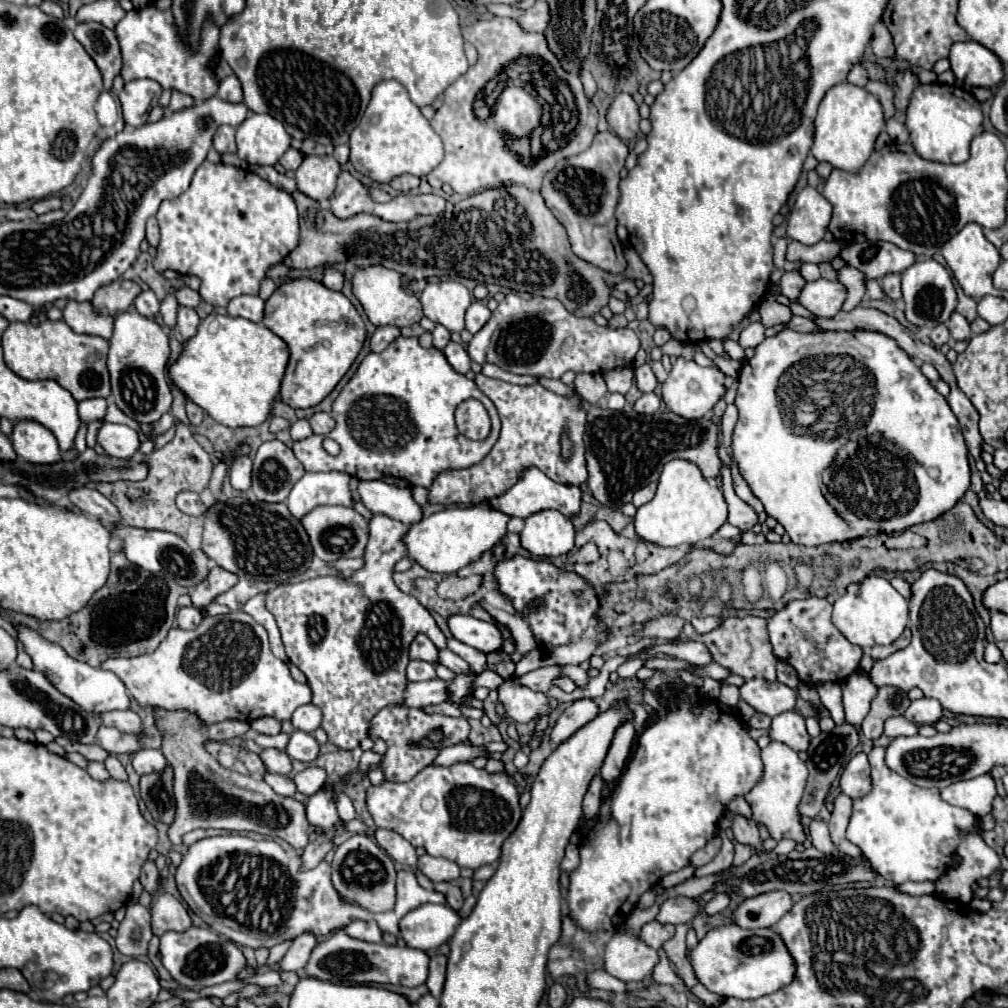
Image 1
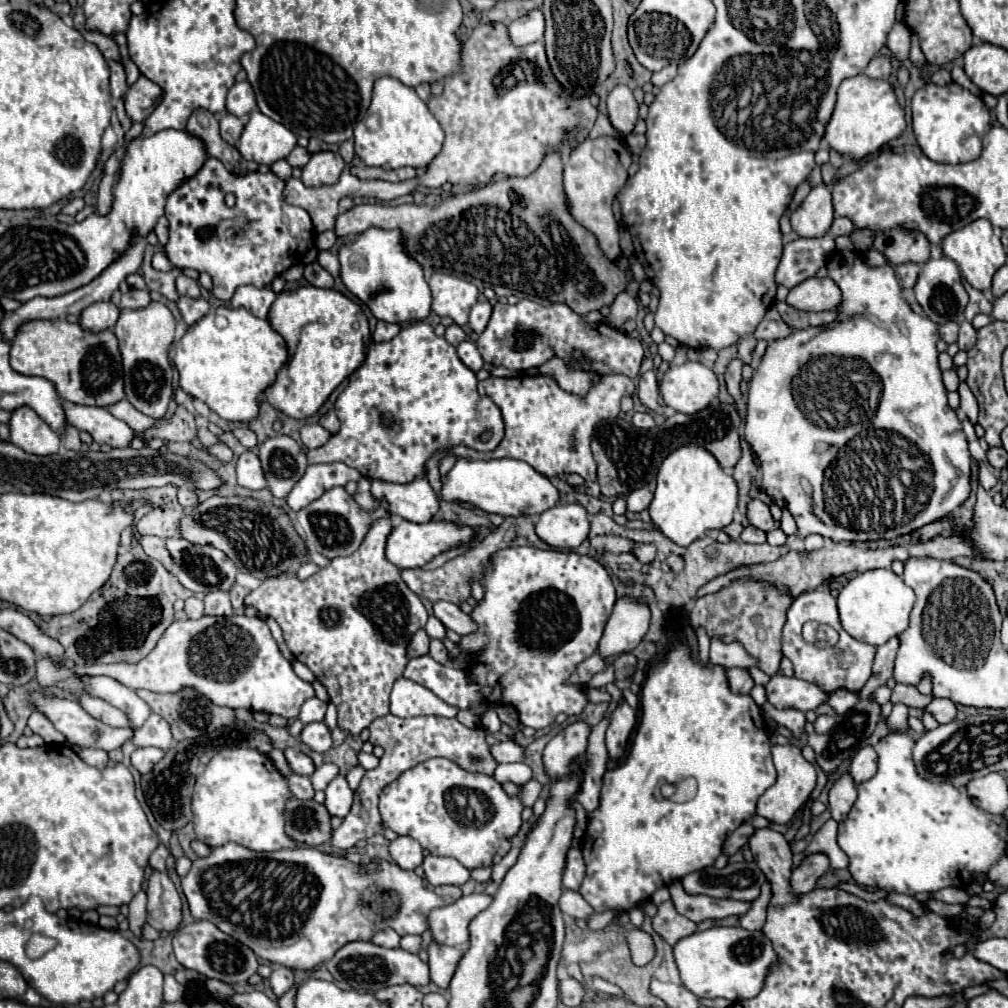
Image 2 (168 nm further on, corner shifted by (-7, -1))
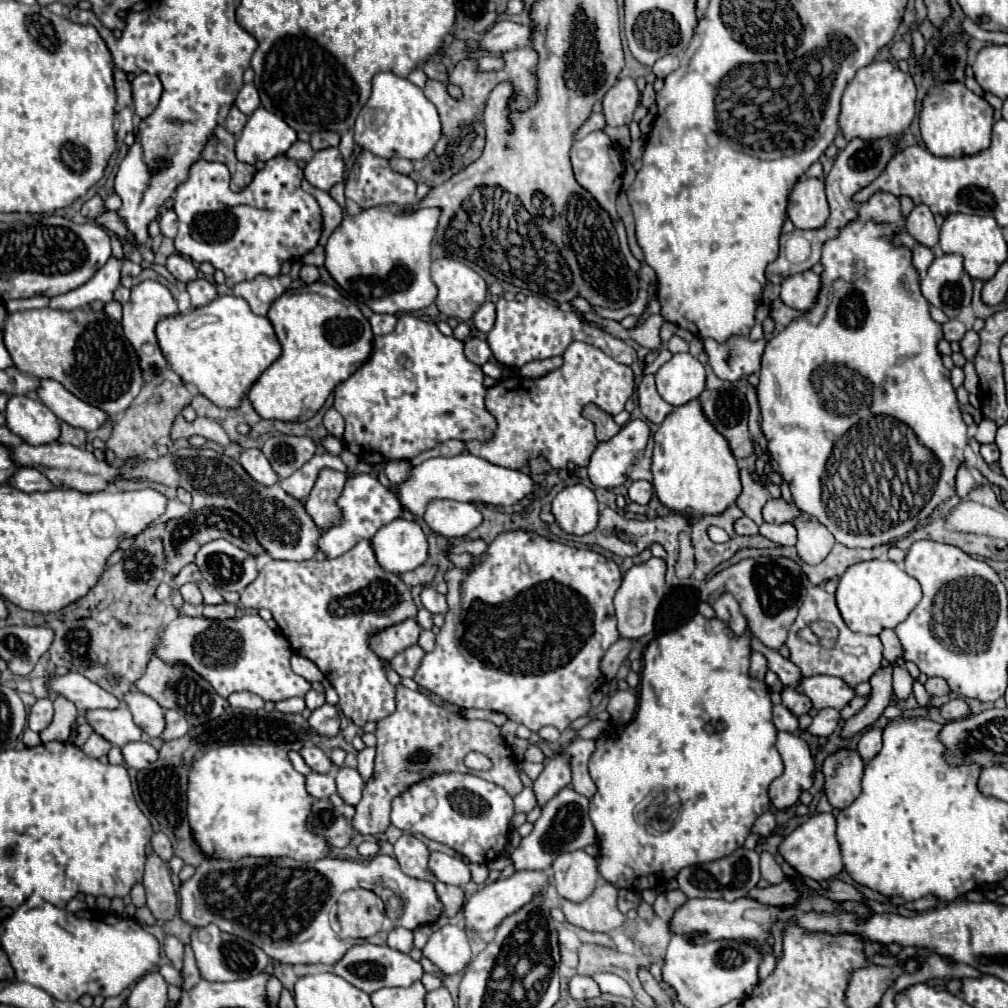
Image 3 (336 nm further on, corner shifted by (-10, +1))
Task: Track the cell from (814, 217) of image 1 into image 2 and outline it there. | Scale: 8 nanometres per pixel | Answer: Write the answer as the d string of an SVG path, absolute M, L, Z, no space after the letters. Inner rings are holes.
M825 185L813 187L805 201L791 213L791 227L799 237L823 237L833 223L831 191Z

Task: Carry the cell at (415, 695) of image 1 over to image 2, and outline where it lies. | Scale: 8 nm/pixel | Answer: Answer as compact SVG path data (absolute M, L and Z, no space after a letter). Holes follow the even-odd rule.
M401 677L393 685L391 713L397 717L417 717L417 715L455 717L457 709L441 701L431 689Z

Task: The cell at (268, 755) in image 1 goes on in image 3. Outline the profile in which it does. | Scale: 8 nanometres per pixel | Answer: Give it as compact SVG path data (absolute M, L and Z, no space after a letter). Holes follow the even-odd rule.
M306 745L300 755L304 757L304 761L312 767L312 771L316 773L332 773L334 771L334 763L330 761L328 753L324 753L320 747L316 745Z

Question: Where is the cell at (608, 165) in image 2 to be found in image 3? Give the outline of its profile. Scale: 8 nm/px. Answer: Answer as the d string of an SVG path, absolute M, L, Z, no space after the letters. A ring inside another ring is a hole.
M594 131L586 135L584 139L574 141L572 151L570 151L572 167L574 167L574 177L576 181L592 193L592 197L610 213L610 217L616 221L616 197L622 187L622 173L624 173L624 163L620 161L620 153L616 151L614 143L604 131Z

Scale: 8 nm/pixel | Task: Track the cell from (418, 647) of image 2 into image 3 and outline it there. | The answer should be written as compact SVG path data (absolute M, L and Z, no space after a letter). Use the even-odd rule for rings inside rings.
M406 619L402 623L396 623L392 627L380 629L374 635L370 635L370 649L380 659L392 659L396 651L404 651L404 647L416 645L416 639L420 635L420 625L416 619Z

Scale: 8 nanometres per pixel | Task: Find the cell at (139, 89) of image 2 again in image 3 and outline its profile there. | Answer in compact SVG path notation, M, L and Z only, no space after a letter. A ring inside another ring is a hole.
M140 73L132 81L132 95L134 95L134 111L144 119L156 109L162 95L162 83L156 75Z

